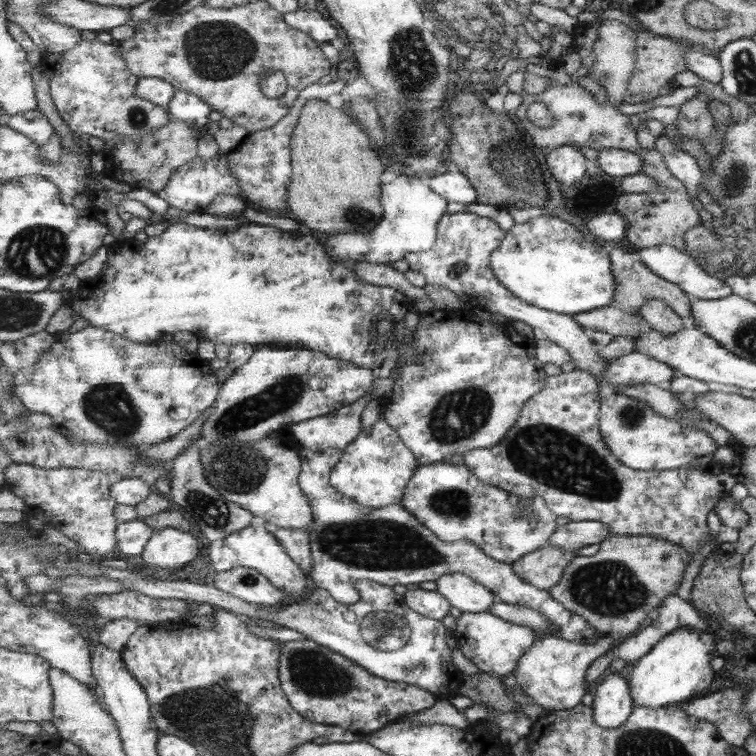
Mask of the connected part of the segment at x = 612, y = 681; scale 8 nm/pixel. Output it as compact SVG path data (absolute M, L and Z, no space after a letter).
M618 673L609 674L597 686L592 708L596 723L603 729L623 727L636 708L629 680Z

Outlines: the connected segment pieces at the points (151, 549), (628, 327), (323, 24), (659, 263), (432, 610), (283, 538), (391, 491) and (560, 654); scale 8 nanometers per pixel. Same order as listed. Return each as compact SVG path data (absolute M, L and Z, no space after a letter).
M162 528L152 536L141 556L147 566L176 572L199 556L199 538L178 528Z
M615 304L605 308L597 308L591 312L572 314L573 318L589 338L594 338L595 332L607 332L613 337L631 336L638 340L645 332L649 332L649 325L642 316L630 314L620 310Z
M297 9L295 12L288 12L284 17L293 28L306 32L321 43L329 43L339 36L337 26L319 10Z
M657 245L640 250L642 262L655 274L677 283L689 295L705 300L721 300L733 294L733 287L707 274L689 252L671 245Z
M419 587L415 590L408 590L403 595L409 607L423 616L443 621L451 612L452 604L437 590L428 591Z
M265 522L269 529L280 540L281 545L287 549L293 560L305 567L313 565L313 553L310 543L310 530L297 530L297 528L281 528L273 523Z
M385 419L366 428L348 447L333 470L332 485L345 496L365 507L388 507L402 504L405 489L420 467L412 449L405 444L396 428Z
M539 633L535 644L529 648L529 652L525 652L519 667L513 673L516 688L530 697L532 703L548 712L572 710L581 704L583 696L589 692L588 670L595 660L612 650L613 642L615 638L606 635L593 643L583 643L565 640L553 633Z

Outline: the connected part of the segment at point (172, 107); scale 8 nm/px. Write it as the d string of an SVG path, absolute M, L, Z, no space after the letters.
M178 91L169 104L168 111L172 118L200 127L209 122L209 114L213 112L213 108L197 95Z

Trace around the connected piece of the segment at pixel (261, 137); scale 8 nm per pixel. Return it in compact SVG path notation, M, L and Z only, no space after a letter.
M334 81L327 84L315 83L309 85L301 91L299 99L293 104L289 114L281 119L273 128L258 130L247 135L240 146L227 153L229 157L229 169L236 176L237 181L243 188L248 200L257 203L259 210L267 212L271 216L277 216L281 210L285 210L288 204L288 190L293 182L293 165L292 165L292 138L303 107L313 100L329 100L333 96L341 96L339 92L343 84L340 81Z

